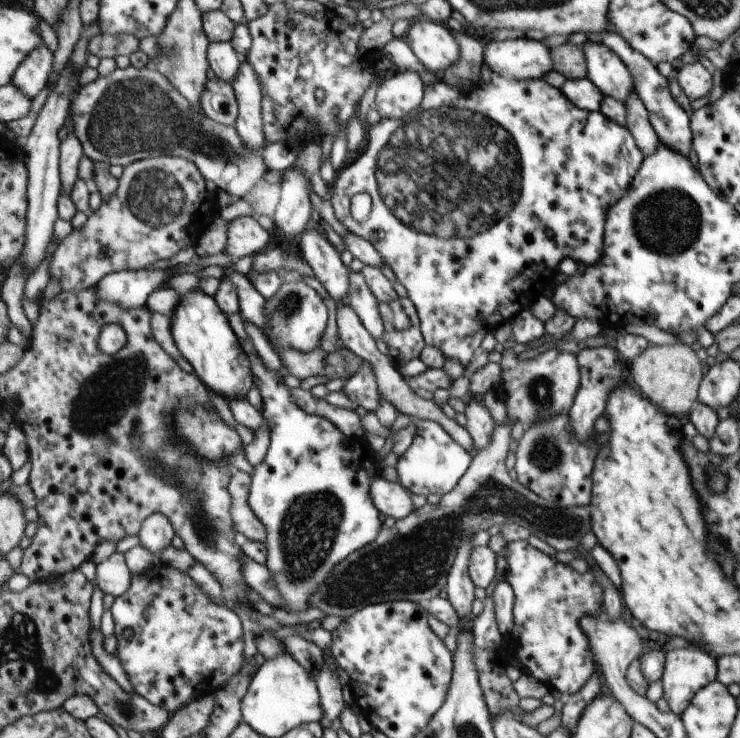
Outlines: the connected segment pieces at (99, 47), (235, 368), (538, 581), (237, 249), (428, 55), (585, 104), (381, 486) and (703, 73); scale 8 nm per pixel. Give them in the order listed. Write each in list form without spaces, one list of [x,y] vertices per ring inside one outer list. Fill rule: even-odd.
[[[100,33],[90,44],[90,51],[99,58],[118,58],[121,55],[132,56],[140,51],[140,39],[134,34],[112,35]]]
[[[199,287],[179,300],[171,320],[172,334],[178,349],[212,392],[224,400],[246,397],[255,382],[251,360],[232,328],[228,326],[228,320],[215,299]]]
[[[524,539],[507,544],[506,559],[508,572],[505,578],[514,593],[514,628],[508,635],[507,644],[521,652],[523,668],[528,675],[561,692],[564,697],[575,695],[597,668],[581,621],[588,616],[601,615],[605,591],[592,572],[578,574],[570,564],[559,562]]]
[[[239,217],[227,224],[228,238],[225,253],[237,262],[245,256],[255,256],[266,248],[269,234],[252,217]]]
[[[423,18],[411,22],[408,45],[419,62],[438,77],[460,60],[460,45],[442,22],[434,23]]]
[[[566,79],[559,88],[573,105],[588,112],[600,111],[604,96],[590,79]]]
[[[380,476],[372,478],[370,496],[374,500],[374,506],[396,521],[413,512],[411,495],[412,491],[406,485],[388,482]]]
[[[699,61],[685,65],[678,64],[675,79],[691,101],[706,96],[712,88],[712,76]]]

